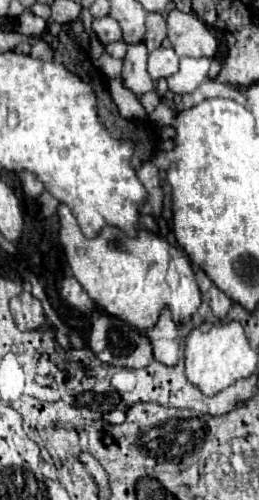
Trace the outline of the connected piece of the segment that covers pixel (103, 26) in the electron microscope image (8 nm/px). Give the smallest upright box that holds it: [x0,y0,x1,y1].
[92,16,120,44]

